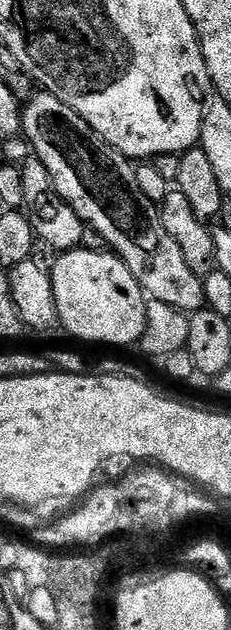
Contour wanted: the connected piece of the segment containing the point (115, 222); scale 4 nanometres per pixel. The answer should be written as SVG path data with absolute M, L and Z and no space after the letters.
M35 92L30 102L22 107L21 134L22 137L27 137L27 142L31 145L30 153L39 158L41 164L45 164L53 188L61 196L61 200L68 202L73 212L77 212L84 227L96 229L105 238L108 247L119 255L129 272L133 272L148 299L169 304L184 312L204 309L205 288L202 277L191 271L189 264L185 264L185 256L181 256L177 240L173 240L173 236L165 232L156 203L149 201L145 192L137 188L135 166L126 156L118 154L112 146L108 146L88 122L77 116L77 112L73 112L73 108L57 100L57 96L46 92Z

